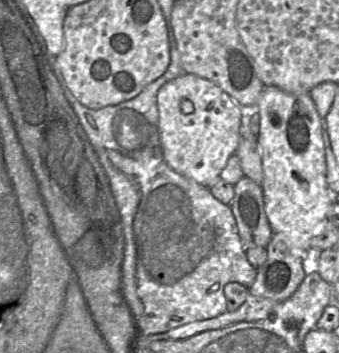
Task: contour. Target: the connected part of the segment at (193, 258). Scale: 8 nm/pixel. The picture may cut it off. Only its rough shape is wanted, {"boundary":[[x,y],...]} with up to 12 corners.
{"boundary":[[166,72],[91,109],[64,94],[133,230],[139,335],[225,312],[249,288],[234,215],[174,171],[157,94]]}

